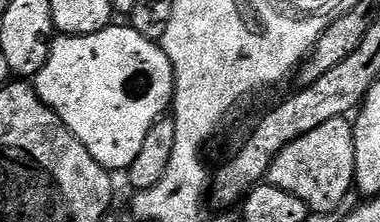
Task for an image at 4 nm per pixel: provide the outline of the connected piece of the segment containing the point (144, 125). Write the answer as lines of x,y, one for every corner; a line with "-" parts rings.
112,25
92,35
64,35
51,45
51,59
33,80
37,94
61,117
61,121
89,149
89,153
112,173
126,172
137,161
145,133
168,114
175,98
175,67
154,39
146,39
134,27

